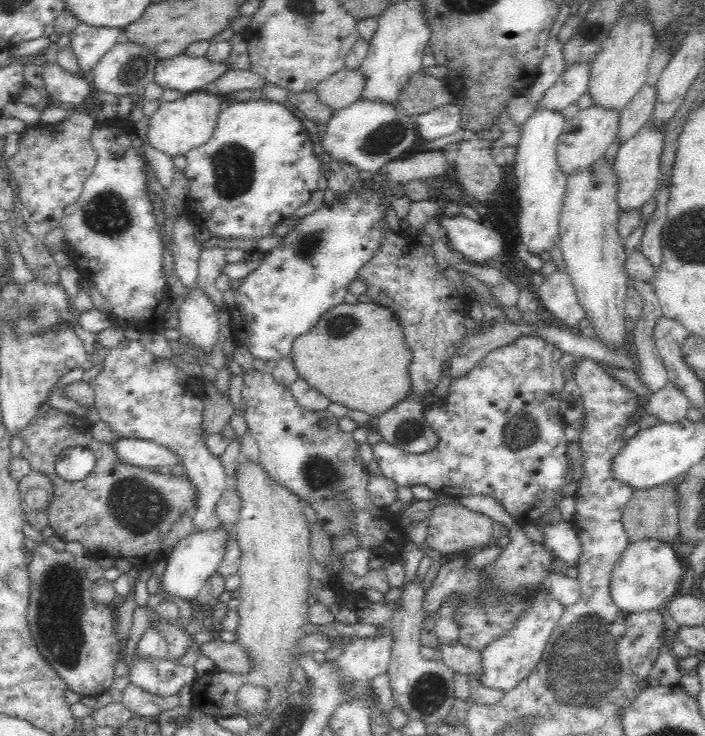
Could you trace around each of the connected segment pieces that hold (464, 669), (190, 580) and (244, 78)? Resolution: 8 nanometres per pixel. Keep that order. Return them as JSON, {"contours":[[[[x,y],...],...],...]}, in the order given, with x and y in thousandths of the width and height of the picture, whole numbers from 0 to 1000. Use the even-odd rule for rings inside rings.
{"contours":[[[[650,871],[640,875],[621,872],[616,883],[618,883],[618,894],[623,894],[643,913],[670,916],[677,924],[685,918],[681,885],[658,878]]],[[[315,716],[312,720],[272,721],[268,728],[255,734],[238,754],[237,769],[227,783],[226,803],[275,819],[295,783],[301,783],[315,764],[323,728],[323,717]]],[[[323,95],[288,122],[309,130],[319,130],[343,122],[369,122],[376,109],[355,95]]]]}

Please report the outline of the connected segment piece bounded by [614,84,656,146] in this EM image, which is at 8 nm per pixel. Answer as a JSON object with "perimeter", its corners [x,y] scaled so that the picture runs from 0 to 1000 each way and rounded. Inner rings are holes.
{"perimeter":[[[919,114],[908,118],[902,130],[881,149],[877,163],[877,179],[871,193],[879,198],[894,186],[908,179],[908,175],[918,168],[919,158],[928,149],[930,139],[930,121]]]}

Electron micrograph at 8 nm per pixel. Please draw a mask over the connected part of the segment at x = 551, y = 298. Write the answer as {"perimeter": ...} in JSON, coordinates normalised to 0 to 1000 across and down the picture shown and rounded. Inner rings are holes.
{"perimeter":[[[803,367],[787,368],[757,394],[772,418],[791,433],[793,442],[816,446],[826,435],[826,416],[814,397],[809,374]]]}

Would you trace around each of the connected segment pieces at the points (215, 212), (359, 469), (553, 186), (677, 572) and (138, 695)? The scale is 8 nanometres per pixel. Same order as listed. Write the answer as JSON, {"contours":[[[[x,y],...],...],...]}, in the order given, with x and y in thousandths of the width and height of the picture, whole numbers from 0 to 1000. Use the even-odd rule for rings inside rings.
{"contours":[[[[380,133],[374,136],[353,136],[338,137],[329,141],[316,141],[306,166],[306,174],[301,185],[284,198],[268,204],[262,209],[265,221],[261,231],[261,239],[267,246],[267,284],[261,287],[261,298],[274,300],[278,306],[292,310],[298,315],[298,321],[306,323],[316,323],[322,326],[342,325],[346,327],[365,327],[374,321],[389,318],[389,311],[403,298],[414,296],[414,291],[424,283],[431,281],[443,269],[443,262],[451,255],[451,245],[455,240],[454,223],[457,220],[443,208],[443,190],[434,178],[433,171],[426,167],[426,163],[417,159],[417,155],[391,139]]],[[[360,500],[343,508],[343,538],[349,545],[348,561],[352,584],[363,598],[369,614],[369,632],[393,658],[404,660],[427,677],[428,685],[445,690],[451,713],[468,728],[501,726],[509,738],[508,747],[523,745],[540,761],[567,762],[573,751],[576,731],[569,723],[563,701],[556,700],[549,689],[535,689],[523,675],[522,636],[511,621],[511,606],[499,588],[485,587],[481,569],[464,556],[443,560],[427,554],[416,541],[413,531],[391,520],[383,504],[366,504]],[[462,569],[468,579],[462,584],[451,582],[451,572]]],[[[759,148],[753,159],[739,174],[739,186],[733,196],[729,219],[729,239],[732,239],[732,258],[735,258],[735,310],[738,310],[738,329],[743,332],[746,348],[762,359],[762,351],[769,345],[782,345],[786,338],[794,338],[793,299],[800,269],[803,269],[804,240],[794,232],[789,220],[789,193],[800,179],[800,158],[794,151],[780,148]]],[[[905,734],[892,739],[871,768],[865,788],[865,811],[871,822],[885,833],[936,827],[965,796],[972,769],[959,760],[950,739],[936,734]]],[[[186,928],[176,938],[172,954],[177,965],[187,969],[189,973],[206,977],[214,977],[234,965],[257,958],[254,942],[240,947],[227,947],[200,938]]]]}

